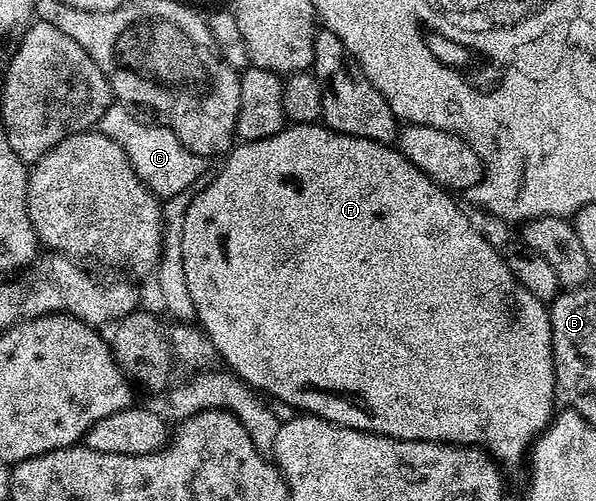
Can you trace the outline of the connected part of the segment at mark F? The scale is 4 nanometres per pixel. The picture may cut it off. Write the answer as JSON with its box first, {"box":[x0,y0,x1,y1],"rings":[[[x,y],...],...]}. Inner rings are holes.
{"box":[181,124,558,463],"rings":[[[296,124],[286,125],[285,129],[279,131],[275,136],[267,136],[267,140],[255,140],[254,142],[241,142],[234,145],[229,151],[221,171],[206,184],[200,191],[194,193],[191,204],[185,213],[185,219],[181,225],[181,247],[183,248],[183,273],[187,276],[187,289],[191,292],[191,304],[195,304],[197,313],[196,321],[200,329],[205,331],[209,342],[213,345],[216,357],[221,357],[226,367],[236,374],[254,390],[270,399],[285,401],[293,406],[298,412],[316,414],[318,418],[325,418],[328,422],[334,422],[340,426],[350,426],[356,430],[366,430],[372,434],[382,434],[388,438],[398,438],[408,442],[447,442],[454,446],[475,446],[492,456],[498,463],[517,462],[521,457],[530,453],[531,447],[537,441],[549,423],[555,417],[553,410],[553,397],[558,397],[557,377],[555,376],[555,364],[553,363],[553,341],[551,340],[551,320],[546,303],[535,300],[519,280],[507,268],[504,253],[497,250],[473,227],[473,222],[457,207],[457,202],[450,191],[444,190],[442,186],[434,184],[426,174],[411,160],[401,155],[401,151],[384,142],[372,142],[366,138],[356,138],[346,134],[337,134],[324,124],[312,126],[299,126]]]}

